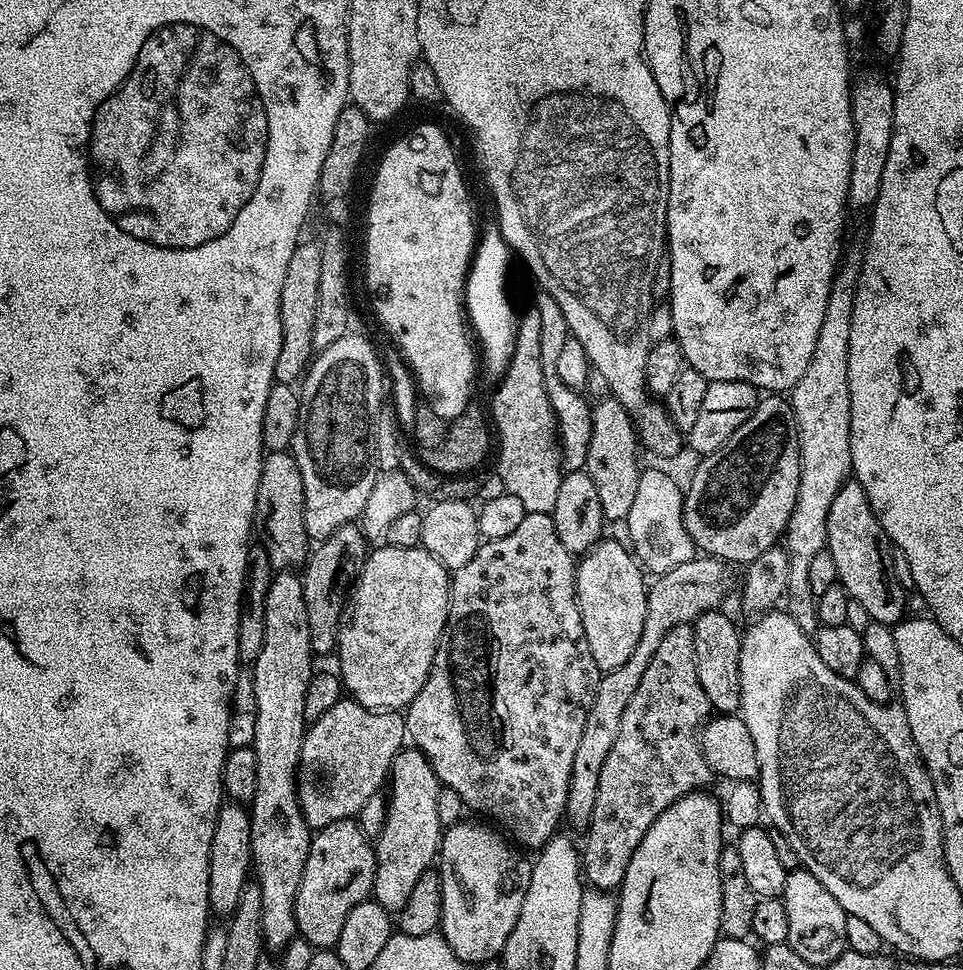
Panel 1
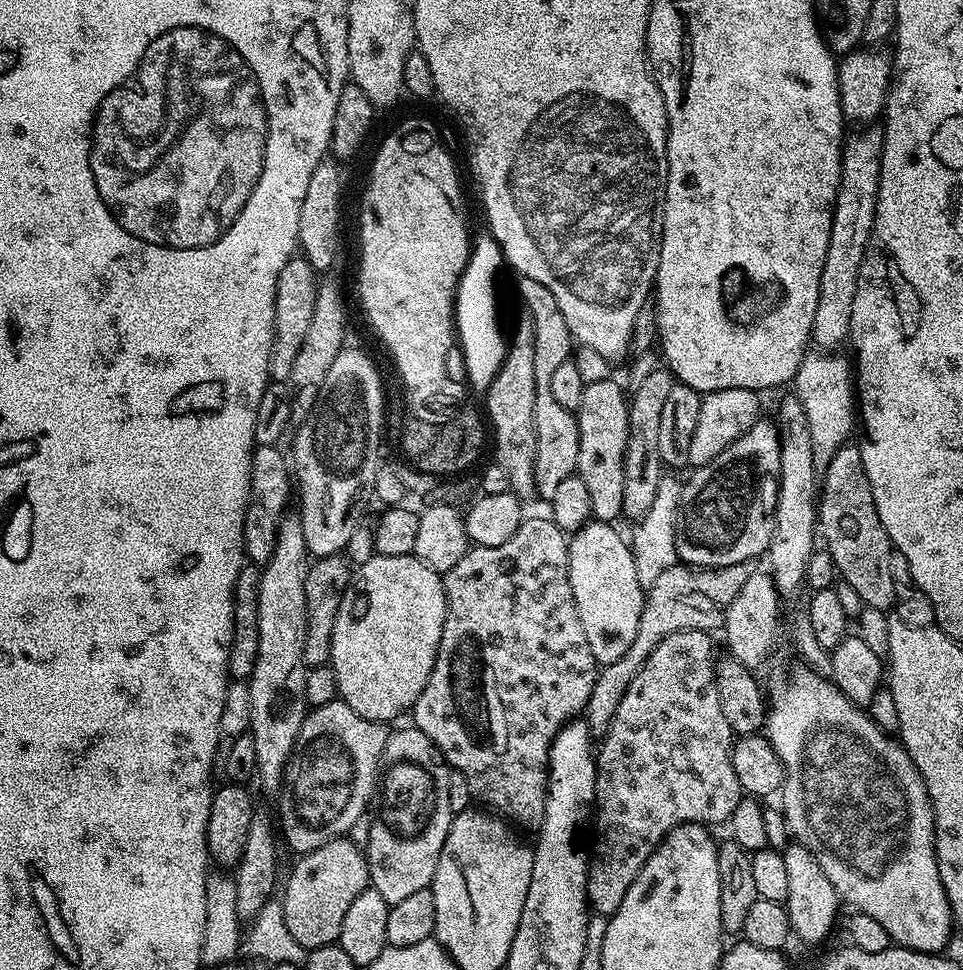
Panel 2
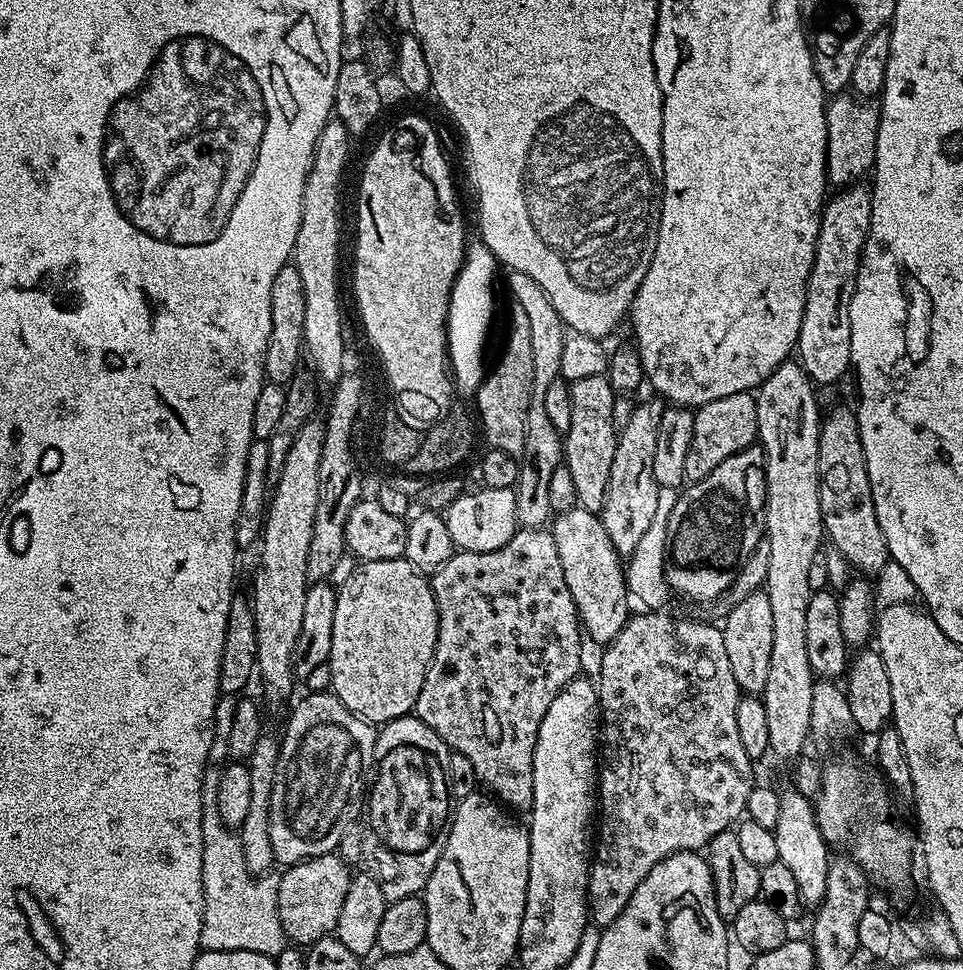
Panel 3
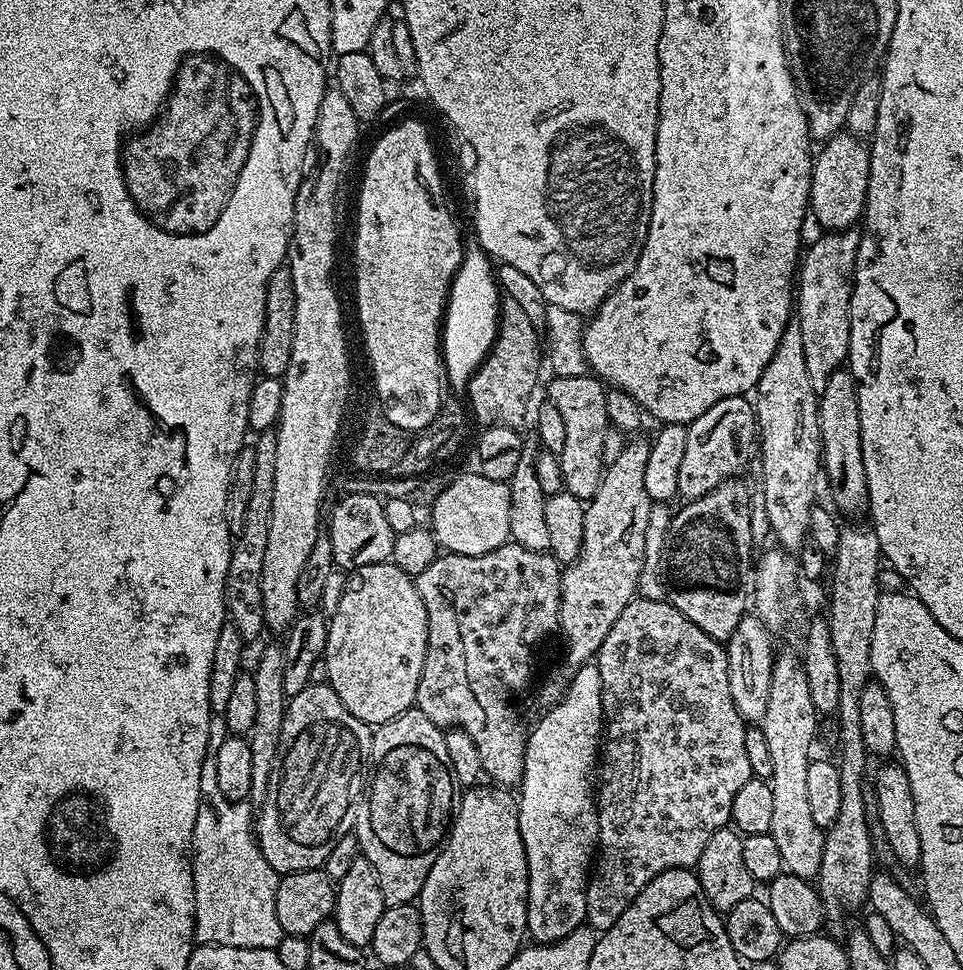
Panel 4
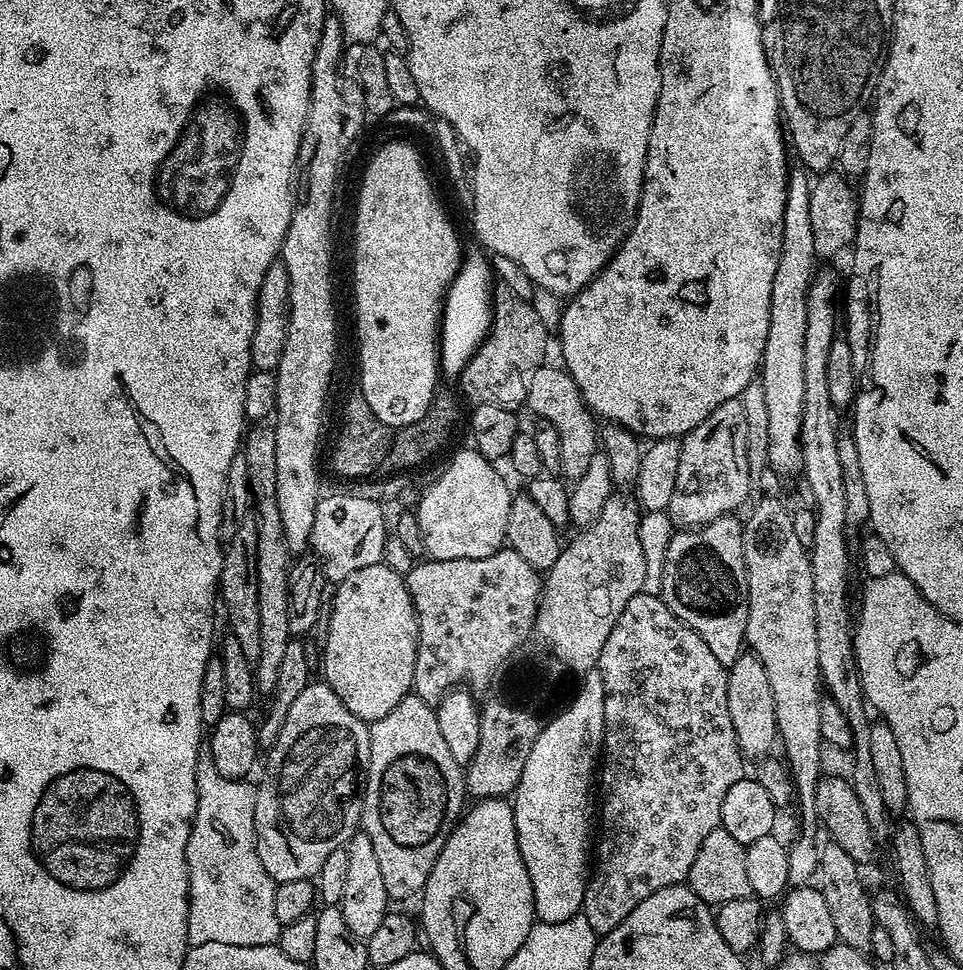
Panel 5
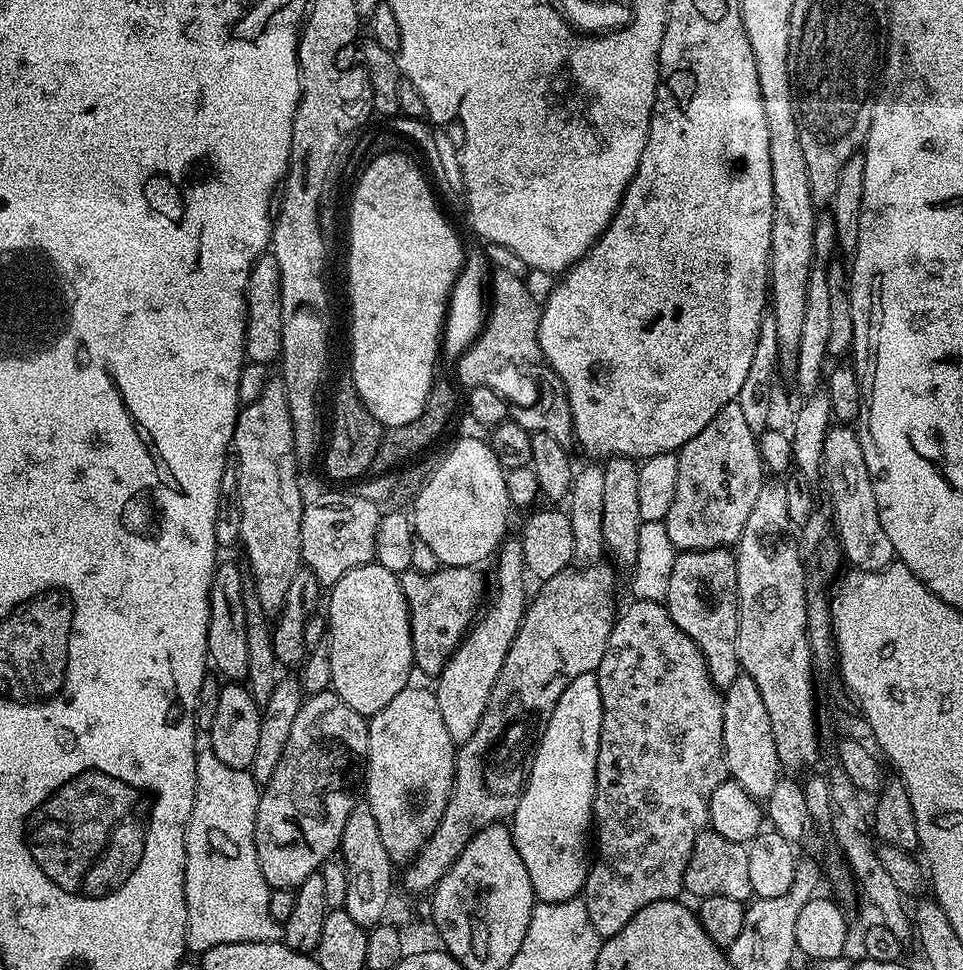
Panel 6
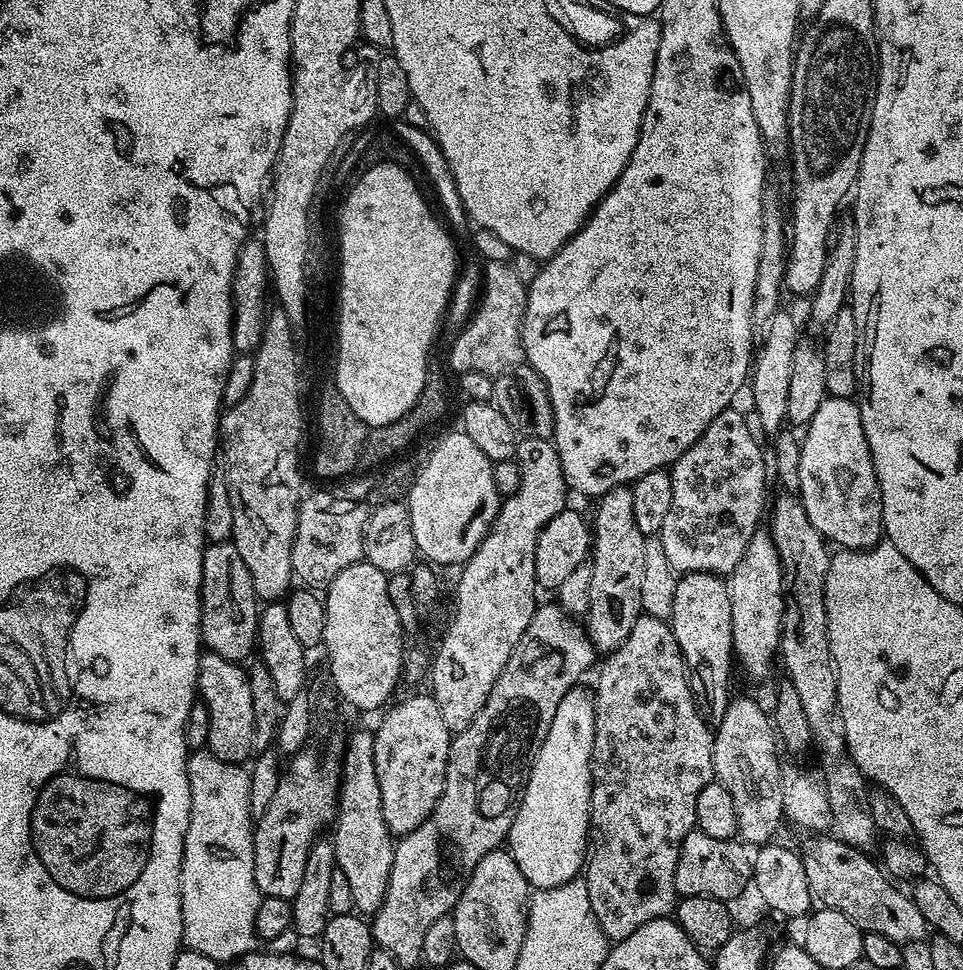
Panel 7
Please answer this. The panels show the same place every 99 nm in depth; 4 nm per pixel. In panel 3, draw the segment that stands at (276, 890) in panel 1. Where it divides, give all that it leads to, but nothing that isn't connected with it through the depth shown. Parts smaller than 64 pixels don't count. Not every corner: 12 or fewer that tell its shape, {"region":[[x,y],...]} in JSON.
{"region":[[324,425],[271,489],[250,603],[259,679],[280,704],[309,579]]}

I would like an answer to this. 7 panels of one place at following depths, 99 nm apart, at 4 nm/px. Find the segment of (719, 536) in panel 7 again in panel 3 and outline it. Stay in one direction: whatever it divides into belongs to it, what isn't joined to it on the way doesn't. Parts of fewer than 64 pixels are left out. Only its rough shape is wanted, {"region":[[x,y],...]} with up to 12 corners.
{"region":[[752,392],[695,409],[687,479],[758,440]]}

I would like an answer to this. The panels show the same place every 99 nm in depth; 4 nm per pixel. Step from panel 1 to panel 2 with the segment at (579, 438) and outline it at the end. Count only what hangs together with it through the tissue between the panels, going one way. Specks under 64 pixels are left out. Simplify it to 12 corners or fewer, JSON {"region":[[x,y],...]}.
{"region":[[520,276],[534,318],[534,478],[551,502],[578,466],[578,422],[550,390],[573,355],[570,326],[542,282]]}

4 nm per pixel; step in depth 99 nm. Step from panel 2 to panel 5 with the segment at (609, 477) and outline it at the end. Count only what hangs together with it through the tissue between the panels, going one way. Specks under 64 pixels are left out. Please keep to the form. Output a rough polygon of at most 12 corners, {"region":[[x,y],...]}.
{"region":[[563,367],[535,368],[526,405],[558,430],[559,471],[582,478],[598,420]]}

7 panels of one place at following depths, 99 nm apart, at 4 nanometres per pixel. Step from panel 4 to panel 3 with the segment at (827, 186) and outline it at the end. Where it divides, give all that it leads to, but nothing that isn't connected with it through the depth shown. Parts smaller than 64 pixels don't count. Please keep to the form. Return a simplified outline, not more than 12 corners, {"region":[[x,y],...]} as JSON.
{"region":[[840,94],[826,106],[827,174],[836,188],[876,160],[879,109]]}

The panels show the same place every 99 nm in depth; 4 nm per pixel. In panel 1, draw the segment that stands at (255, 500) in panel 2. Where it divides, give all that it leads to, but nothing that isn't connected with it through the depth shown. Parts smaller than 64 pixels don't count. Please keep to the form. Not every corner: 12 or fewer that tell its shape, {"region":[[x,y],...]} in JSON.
{"region":[[268,452],[255,523],[273,569],[309,559],[302,470]]}

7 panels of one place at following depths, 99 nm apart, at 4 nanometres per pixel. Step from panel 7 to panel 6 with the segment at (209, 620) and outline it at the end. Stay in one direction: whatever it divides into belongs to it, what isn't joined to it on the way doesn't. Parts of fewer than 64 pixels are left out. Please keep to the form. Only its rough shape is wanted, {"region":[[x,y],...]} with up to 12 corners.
{"region":[[238,565],[212,575],[208,659],[247,681],[246,589]]}

